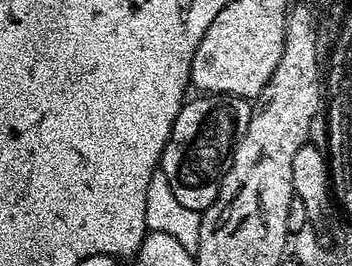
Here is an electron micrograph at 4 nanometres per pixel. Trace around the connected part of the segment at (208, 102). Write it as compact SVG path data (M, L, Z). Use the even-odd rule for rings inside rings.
M205 93L197 98L201 99L190 98L177 115L159 169L166 174L176 200L188 209L203 213L217 199L221 178L237 142L247 133L247 121L251 121L253 109L250 100L240 95Z

